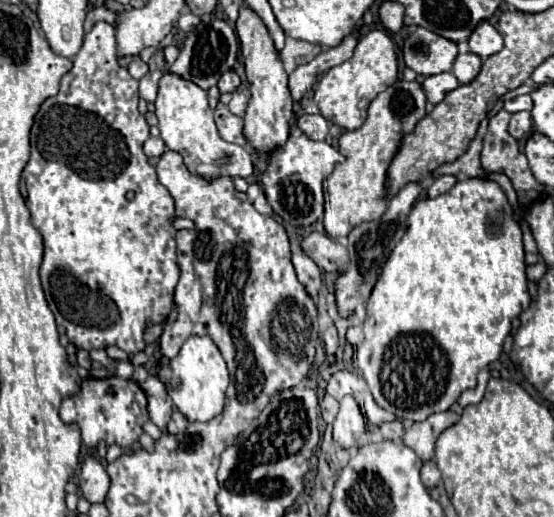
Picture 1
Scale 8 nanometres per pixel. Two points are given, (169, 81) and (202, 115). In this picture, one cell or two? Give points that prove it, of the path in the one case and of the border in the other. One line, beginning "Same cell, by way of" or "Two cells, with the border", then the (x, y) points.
Same cell, by way of (181, 86), (192, 98), (198, 102)

